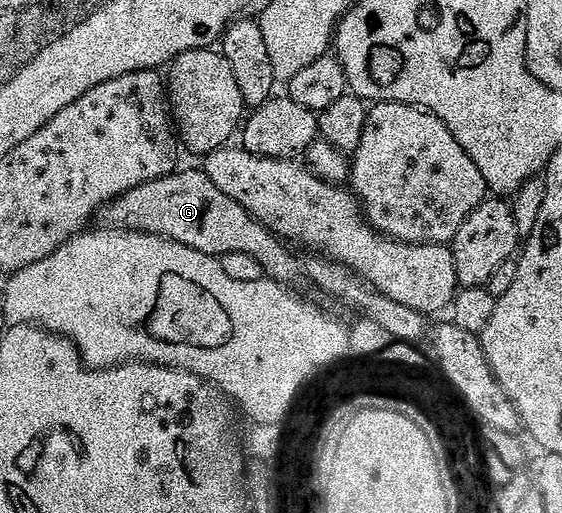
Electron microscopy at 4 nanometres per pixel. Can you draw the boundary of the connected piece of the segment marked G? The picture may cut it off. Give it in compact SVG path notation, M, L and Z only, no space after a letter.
M190 169L187 173L175 171L169 173L167 177L156 179L152 183L144 183L124 195L120 195L115 201L105 206L105 224L116 229L132 229L139 233L151 233L154 237L169 237L171 241L180 243L184 247L192 247L192 251L200 251L209 257L221 258L224 255L232 255L232 251L241 251L243 255L252 255L264 267L266 277L269 280L280 283L281 285L297 286L298 276L301 278L304 273L304 265L293 253L291 246L283 238L273 234L269 229L265 229L257 219L236 199L224 195L212 179L208 179L205 171L198 173Z

